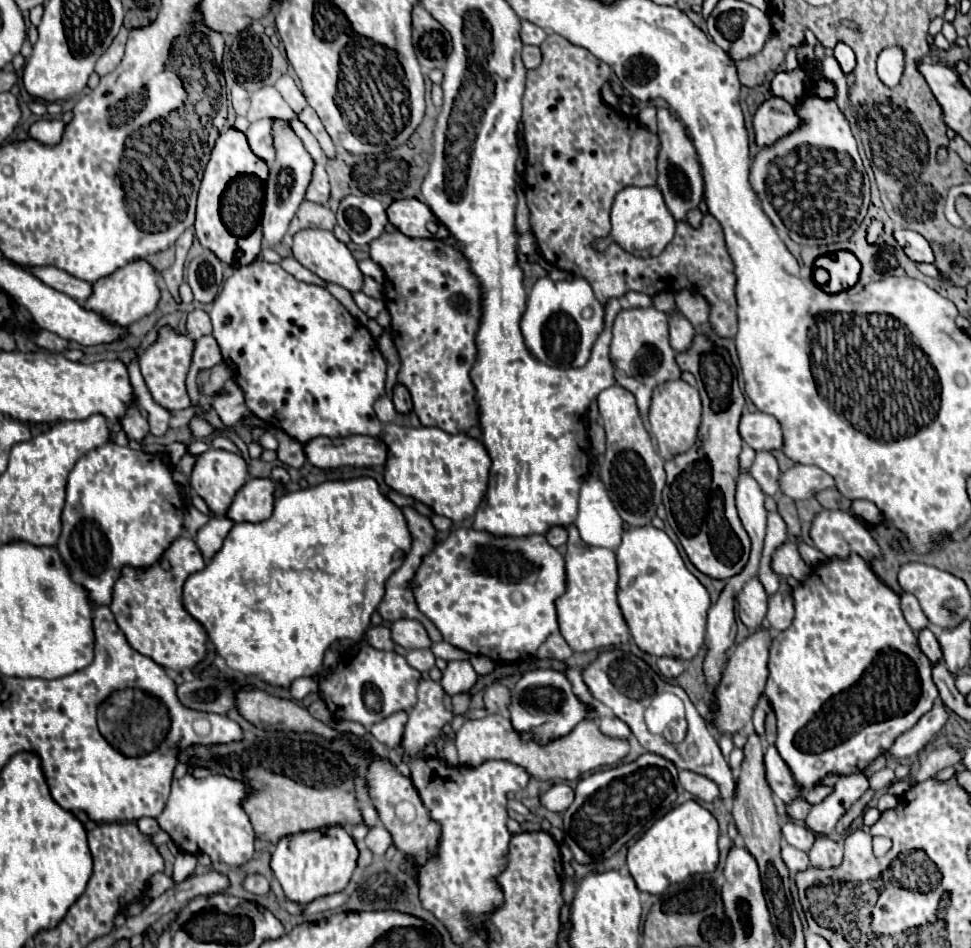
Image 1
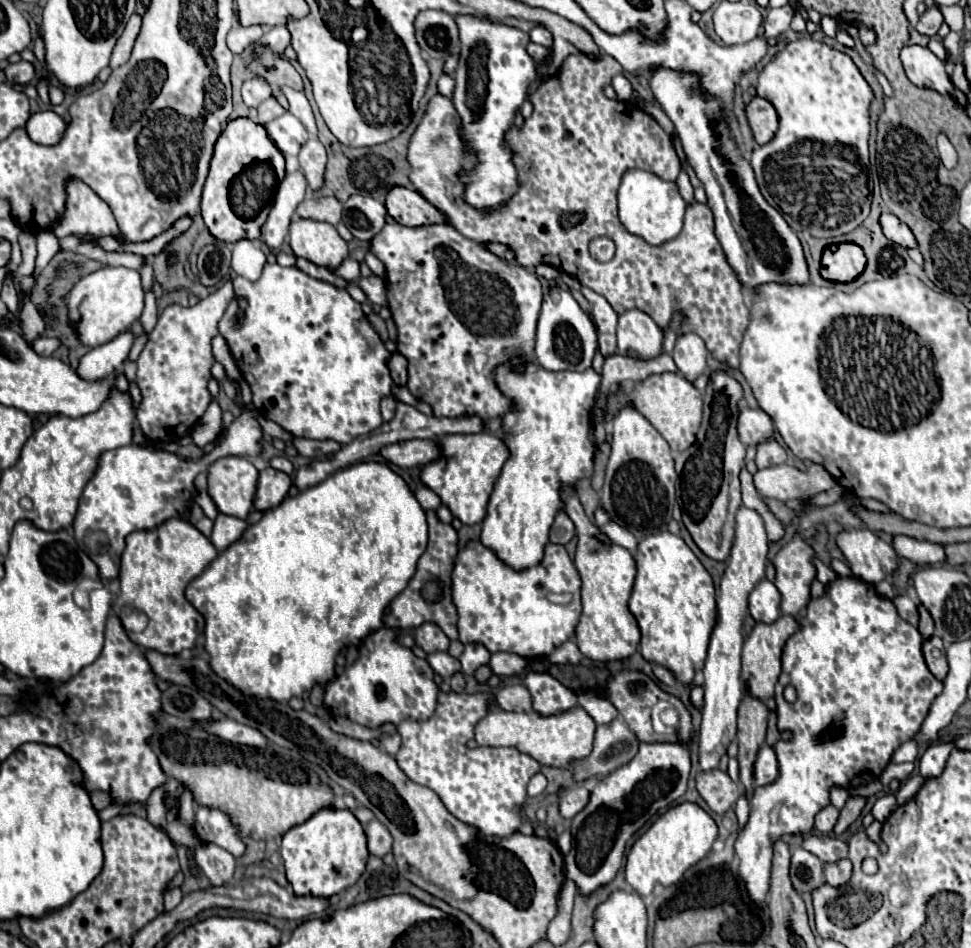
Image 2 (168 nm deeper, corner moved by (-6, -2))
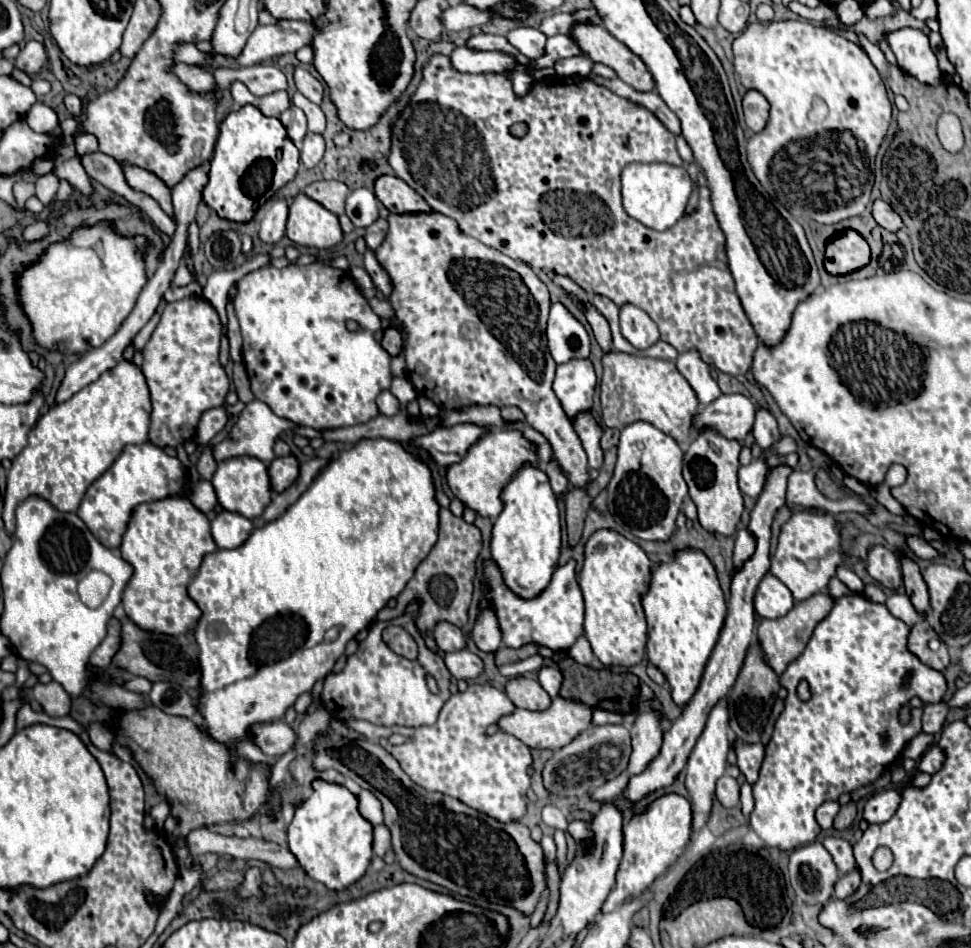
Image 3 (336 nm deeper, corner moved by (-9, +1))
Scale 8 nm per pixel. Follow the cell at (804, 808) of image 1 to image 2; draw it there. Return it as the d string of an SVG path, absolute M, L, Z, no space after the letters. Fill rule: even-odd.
M837 578L837 582L827 584L827 592L809 602L799 624L801 630L785 644L783 672L775 686L781 738L773 750L779 762L779 776L769 786L755 788L749 822L735 842L735 852L741 860L739 876L743 878L751 900L759 906L765 906L765 894L769 890L773 844L787 834L809 834L813 830L815 814L829 806L829 790L833 786L853 790L865 782L877 780L893 752L903 742L915 738L931 702L943 690L943 682L929 672L923 660L923 636L919 630L897 614L891 600L877 596L875 588L859 578ZM785 686L797 690L797 700L793 704L783 698Z

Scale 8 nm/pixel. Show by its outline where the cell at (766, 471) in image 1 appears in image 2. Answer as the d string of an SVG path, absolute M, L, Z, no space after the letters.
M769 438L765 442L761 442L757 446L757 456L755 456L755 462L757 462L757 468L769 468L769 466L775 466L775 464L781 464L787 460L787 454L785 450L777 444L775 438Z

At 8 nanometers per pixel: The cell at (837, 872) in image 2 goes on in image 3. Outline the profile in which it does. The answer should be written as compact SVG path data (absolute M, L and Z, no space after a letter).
M854 869L854 871L842 875L842 877L836 881L836 885L834 885L834 895L836 895L838 899L844 899L844 897L852 895L852 891L856 891L858 885L860 885L860 873Z

